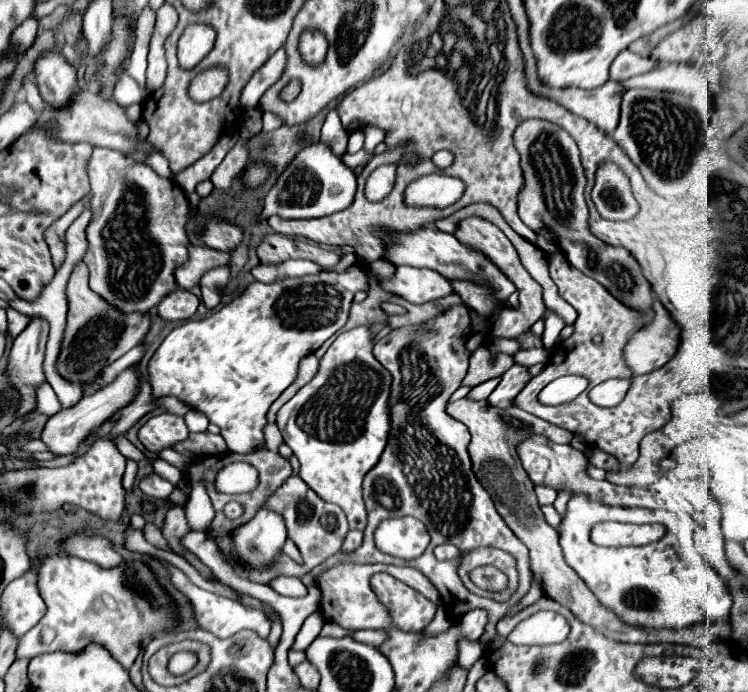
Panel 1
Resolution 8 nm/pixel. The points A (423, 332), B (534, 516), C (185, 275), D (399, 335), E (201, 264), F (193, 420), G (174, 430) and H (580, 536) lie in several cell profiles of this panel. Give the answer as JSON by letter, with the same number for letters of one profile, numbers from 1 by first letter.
{"A":1,"B":2,"C":3,"D":1,"E":3,"F":4,"G":5,"H":6}

